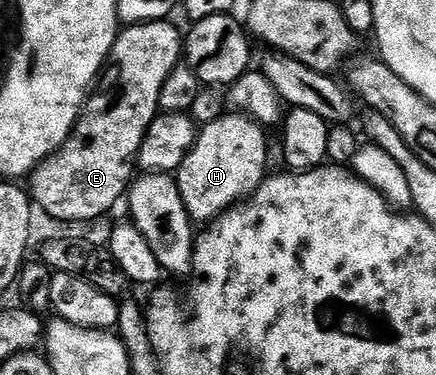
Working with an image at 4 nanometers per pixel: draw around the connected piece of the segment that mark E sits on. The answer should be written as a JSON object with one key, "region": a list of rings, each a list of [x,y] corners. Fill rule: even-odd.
{"region":[[[151,20],[125,27],[116,37],[111,59],[114,64],[116,60],[116,77],[101,92],[93,91],[89,95],[64,145],[30,173],[30,196],[35,207],[56,220],[96,220],[106,215],[119,200],[121,203],[122,197],[129,191],[134,176],[132,164],[134,168],[146,130],[161,111],[162,86],[177,64],[181,63],[182,32],[168,20]]]}

